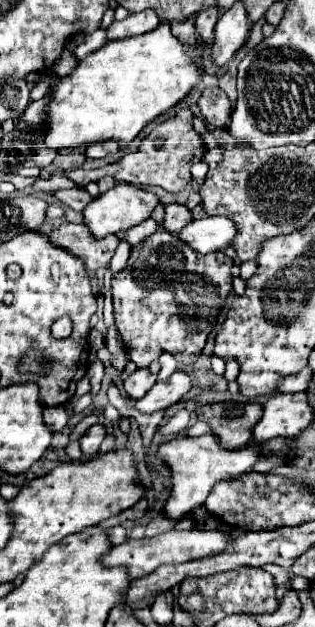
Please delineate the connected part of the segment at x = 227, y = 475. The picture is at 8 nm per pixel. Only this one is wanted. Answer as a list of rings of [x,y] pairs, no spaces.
[[[202,435],[202,437],[174,437],[172,441],[166,441],[158,447],[158,457],[172,473],[172,487],[170,497],[164,503],[164,515],[172,519],[180,519],[182,515],[188,515],[192,509],[202,505],[218,481],[228,481],[232,477],[238,477],[240,473],[246,473],[254,467],[254,463],[260,459],[260,447],[242,447],[236,451],[226,451],[218,445],[214,435]]]

